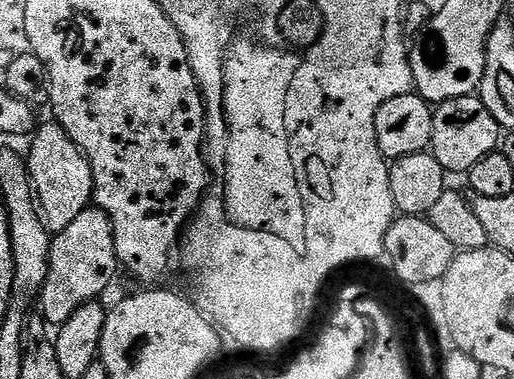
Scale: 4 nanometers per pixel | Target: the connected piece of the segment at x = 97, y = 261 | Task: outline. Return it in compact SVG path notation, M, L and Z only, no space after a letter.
M89 206L86 210L82 210L82 214L78 214L78 218L74 218L74 222L70 222L70 226L66 226L66 230L55 233L52 237L50 270L48 271L44 288L40 291L38 301L39 307L41 309L44 307L42 315L45 321L49 325L59 326L66 323L70 316L82 306L99 301L101 299L100 295L111 286L116 272L118 273L118 261L116 259L116 251L114 250L114 230L112 229L112 224L101 208Z

